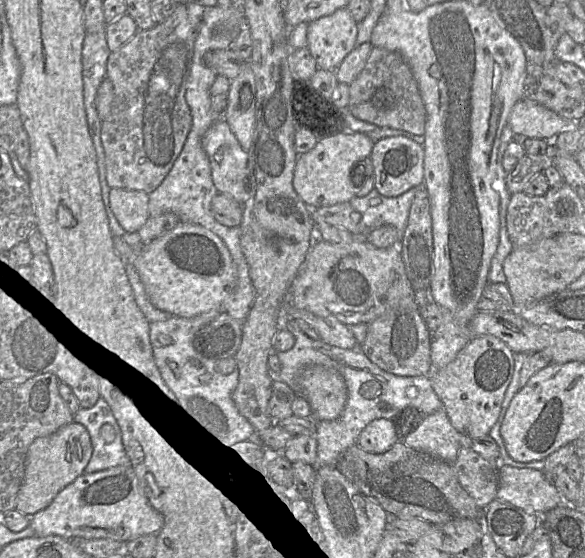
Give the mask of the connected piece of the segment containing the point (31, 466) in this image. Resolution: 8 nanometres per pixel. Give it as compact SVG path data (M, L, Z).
M76 422L67 424L51 435L35 439L27 452L25 475L17 494L16 510L31 517L48 507L62 489L85 473L92 453L88 430Z

